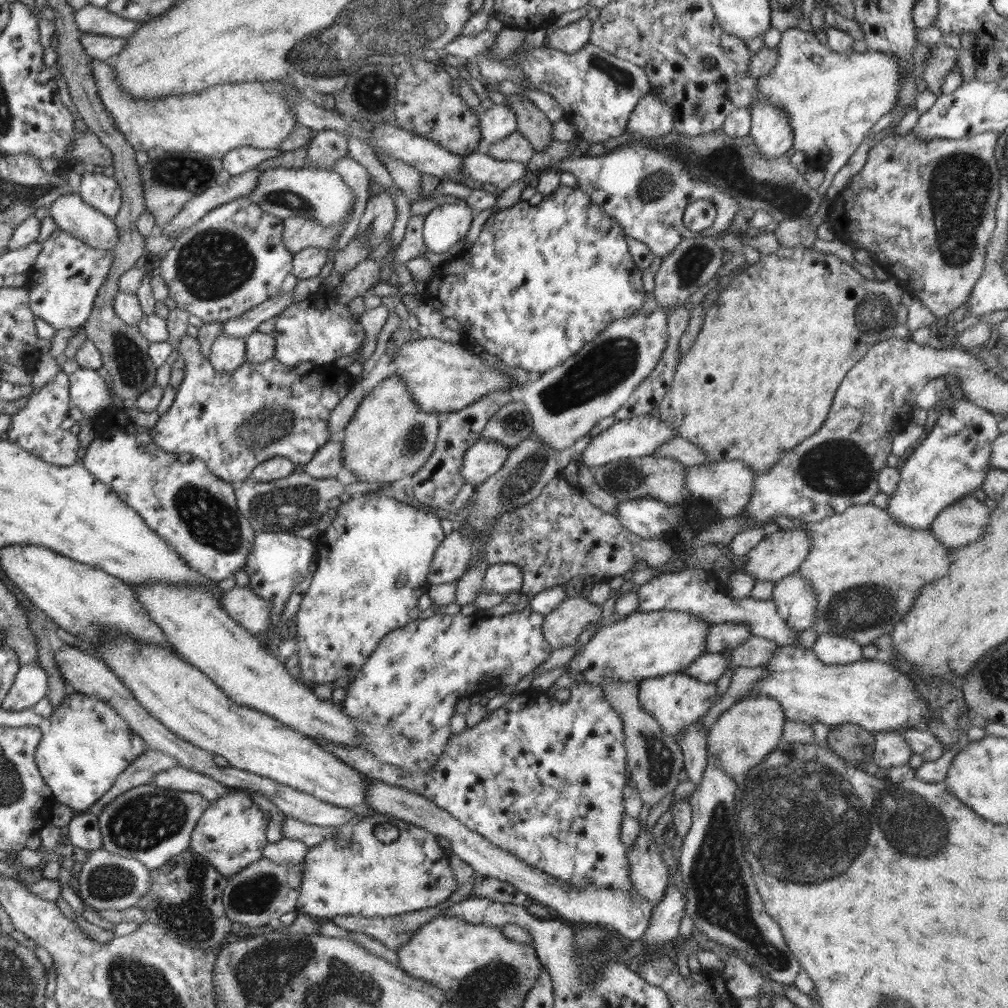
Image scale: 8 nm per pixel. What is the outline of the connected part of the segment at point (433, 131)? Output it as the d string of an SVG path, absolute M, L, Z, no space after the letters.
M416 62L404 65L404 72L397 78L396 102L393 122L411 133L416 133L437 146L456 154L460 158L471 154L479 145L481 138L479 114L473 112L454 92L453 79L438 62Z

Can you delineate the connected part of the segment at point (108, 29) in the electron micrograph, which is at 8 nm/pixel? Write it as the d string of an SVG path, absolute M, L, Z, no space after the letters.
M90 3L80 10L75 10L74 22L78 24L82 33L122 39L128 39L141 26L140 22L128 21Z

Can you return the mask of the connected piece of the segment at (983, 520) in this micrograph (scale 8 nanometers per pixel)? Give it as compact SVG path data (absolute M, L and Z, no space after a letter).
M969 495L941 510L930 532L947 550L956 550L976 542L984 534L990 523L990 512L983 502Z

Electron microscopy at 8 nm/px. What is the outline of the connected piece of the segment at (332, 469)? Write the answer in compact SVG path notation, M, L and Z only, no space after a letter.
M328 441L316 451L308 464L303 465L303 470L306 474L316 478L335 478L345 466L343 454L341 441Z

